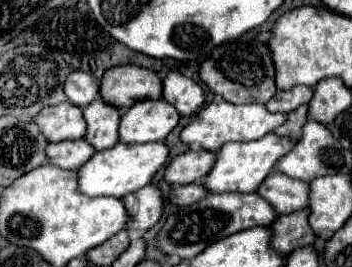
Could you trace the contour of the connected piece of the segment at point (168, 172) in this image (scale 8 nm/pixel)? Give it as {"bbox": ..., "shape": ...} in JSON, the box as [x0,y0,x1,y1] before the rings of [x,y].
{"bbox":[163,149,215,185],"shape":[[[203,149],[185,151],[167,165],[163,177],[171,185],[187,185],[187,183],[199,181],[213,167],[213,159],[215,159],[215,153],[209,153]]]}

